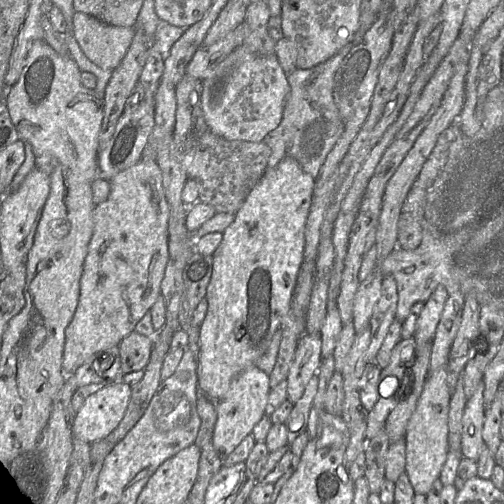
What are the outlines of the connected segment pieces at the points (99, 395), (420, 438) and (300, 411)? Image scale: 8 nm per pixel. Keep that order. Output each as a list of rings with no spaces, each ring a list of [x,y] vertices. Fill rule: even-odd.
[[[121,381],[89,395],[72,423],[73,439],[94,443],[109,435],[123,419],[131,387]]]
[[[446,367],[429,372],[415,410],[408,421],[404,436],[405,473],[415,494],[427,495],[434,482],[439,479],[449,450],[448,412],[450,399],[451,389],[447,384]]]
[[[314,375],[308,382],[302,397],[294,404],[284,425],[287,430],[289,445],[301,434],[306,433],[308,418],[313,399],[318,388],[318,376]]]

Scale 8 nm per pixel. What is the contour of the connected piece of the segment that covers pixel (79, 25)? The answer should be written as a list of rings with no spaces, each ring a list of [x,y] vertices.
[[[76,11],[73,36],[85,55],[103,69],[114,71],[126,55],[135,27],[115,26]]]

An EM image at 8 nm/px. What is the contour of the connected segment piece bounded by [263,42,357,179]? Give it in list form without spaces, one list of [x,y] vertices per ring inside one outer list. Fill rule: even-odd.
[[[353,42],[343,54],[337,53],[310,69],[296,68],[286,75],[290,93],[284,105],[282,119],[263,140],[271,149],[267,168],[275,167],[284,158],[291,157],[299,163],[304,172],[314,179],[318,178],[327,155],[344,131],[344,124],[332,93],[334,74],[344,56],[356,45],[357,42]]]

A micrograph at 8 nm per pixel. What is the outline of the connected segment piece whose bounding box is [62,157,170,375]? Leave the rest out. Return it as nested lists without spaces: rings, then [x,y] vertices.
[[[141,158],[110,180],[107,200],[93,209],[93,234],[83,264],[79,301],[73,319],[65,330],[62,370],[66,375],[73,374],[89,359],[102,356],[108,349],[119,345],[134,332],[137,323],[157,301],[168,262],[169,214],[162,174],[153,158]]]

